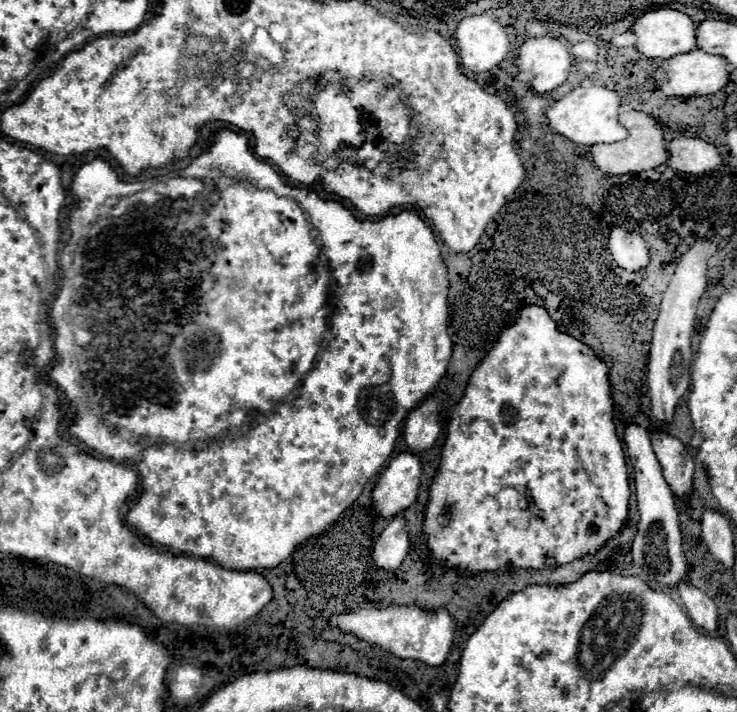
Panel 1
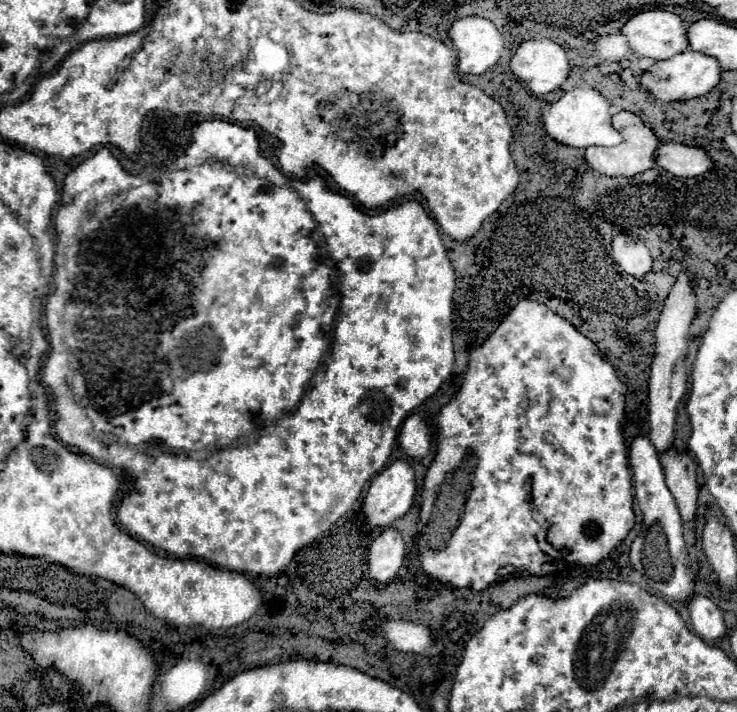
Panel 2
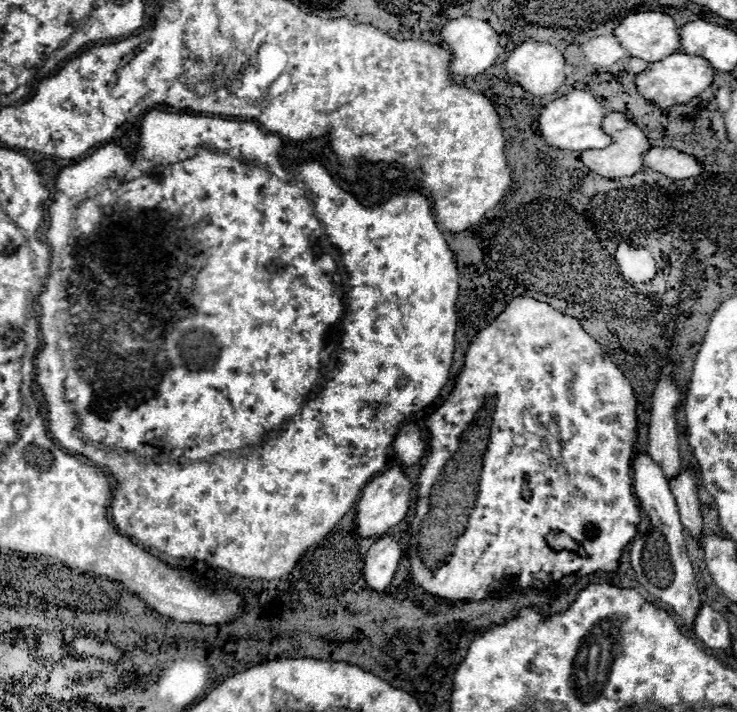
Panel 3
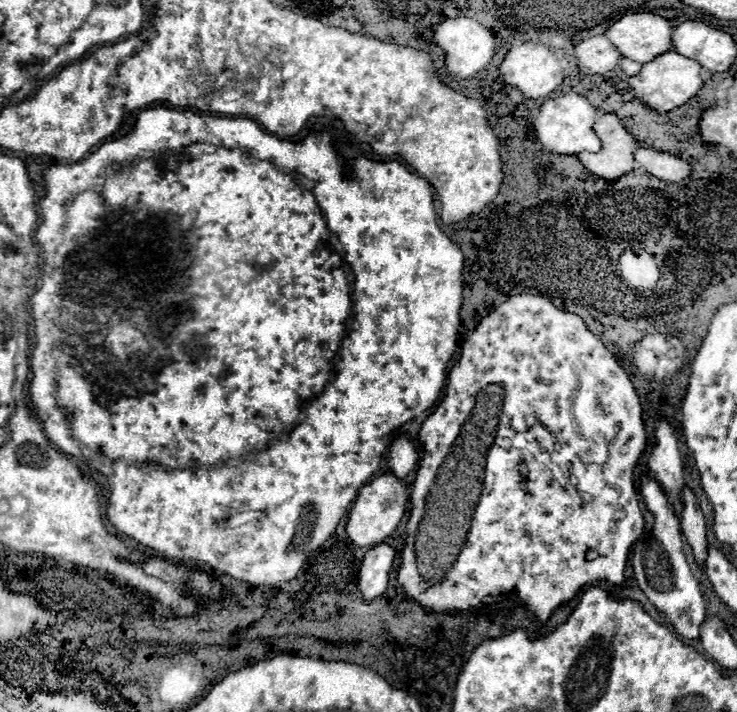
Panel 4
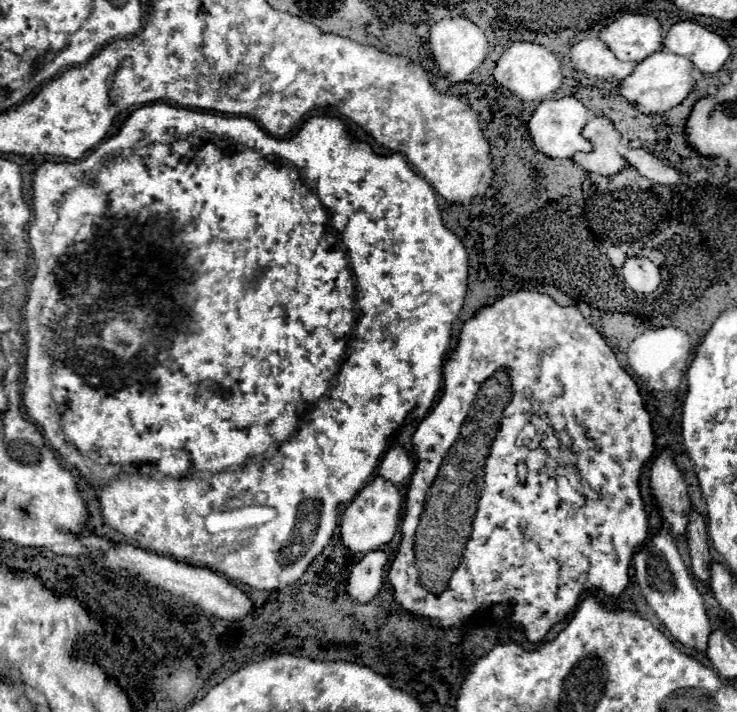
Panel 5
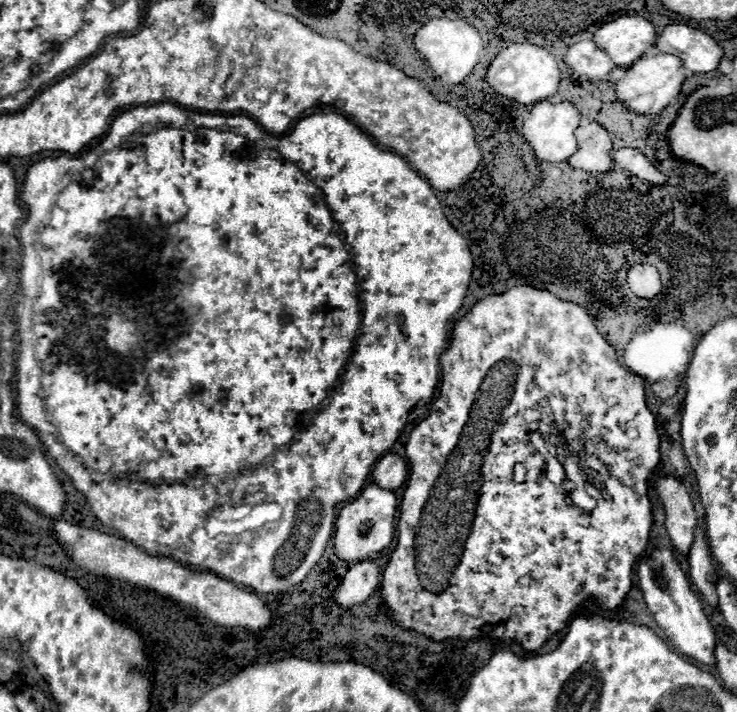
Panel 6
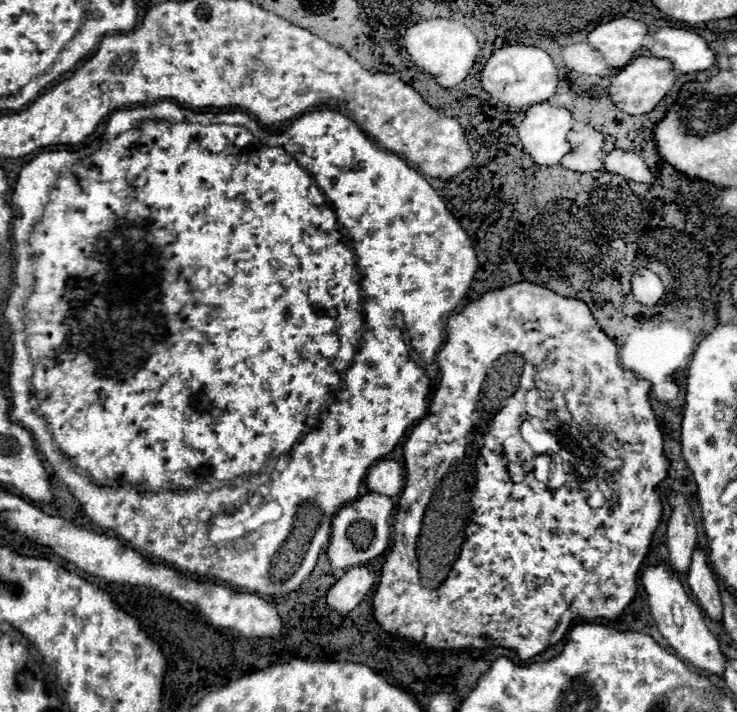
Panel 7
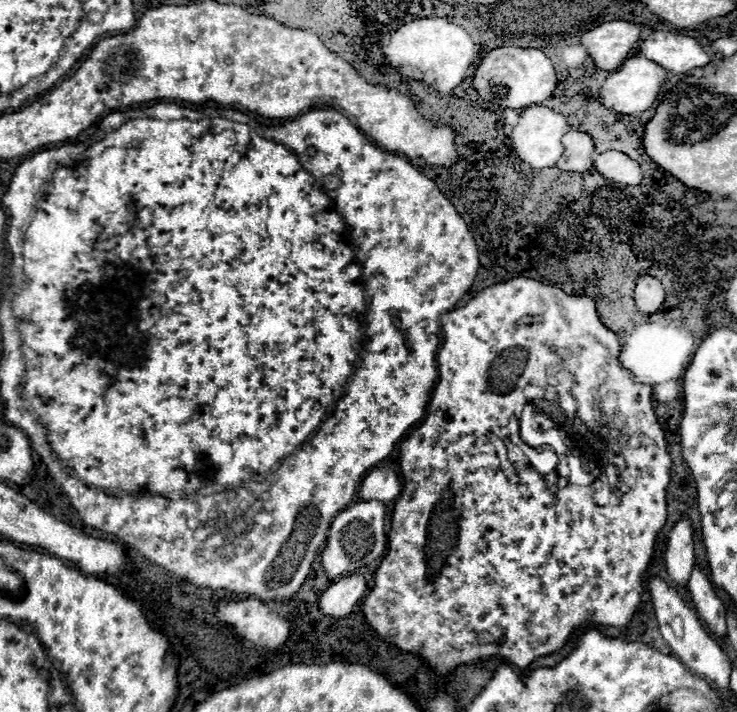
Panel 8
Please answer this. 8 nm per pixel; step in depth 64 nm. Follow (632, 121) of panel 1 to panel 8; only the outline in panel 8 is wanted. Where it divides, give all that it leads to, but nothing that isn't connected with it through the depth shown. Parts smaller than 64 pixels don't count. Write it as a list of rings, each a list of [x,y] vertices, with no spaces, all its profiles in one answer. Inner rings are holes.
[[[570,130],[568,134],[564,134],[562,142],[564,142],[564,154],[562,158],[558,158],[556,168],[564,172],[586,172],[592,168],[594,142],[588,134]]]

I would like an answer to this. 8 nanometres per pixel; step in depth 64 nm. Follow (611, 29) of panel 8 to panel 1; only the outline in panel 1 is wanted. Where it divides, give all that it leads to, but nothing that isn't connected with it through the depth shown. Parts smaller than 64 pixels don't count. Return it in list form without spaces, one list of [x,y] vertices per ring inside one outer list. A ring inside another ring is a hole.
[[[654,10],[632,24],[636,50],[646,58],[672,58],[696,48],[694,22],[678,10]]]

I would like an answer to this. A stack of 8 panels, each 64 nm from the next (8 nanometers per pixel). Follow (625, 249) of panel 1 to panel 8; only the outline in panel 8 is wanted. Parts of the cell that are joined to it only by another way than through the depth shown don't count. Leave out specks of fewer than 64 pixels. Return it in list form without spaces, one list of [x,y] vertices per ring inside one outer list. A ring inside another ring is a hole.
[[[652,276],[638,278],[636,290],[634,290],[634,302],[640,312],[656,314],[658,308],[664,304],[664,298],[666,298],[666,294],[664,294],[660,280],[656,280]]]

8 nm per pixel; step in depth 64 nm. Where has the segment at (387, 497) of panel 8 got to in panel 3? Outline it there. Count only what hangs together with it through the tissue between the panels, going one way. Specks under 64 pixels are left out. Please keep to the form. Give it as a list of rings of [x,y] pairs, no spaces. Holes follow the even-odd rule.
[[[412,422],[404,424],[400,428],[400,434],[396,434],[396,442],[392,442],[392,450],[394,450],[394,460],[402,470],[416,464],[426,452],[426,442],[422,438],[420,426]]]

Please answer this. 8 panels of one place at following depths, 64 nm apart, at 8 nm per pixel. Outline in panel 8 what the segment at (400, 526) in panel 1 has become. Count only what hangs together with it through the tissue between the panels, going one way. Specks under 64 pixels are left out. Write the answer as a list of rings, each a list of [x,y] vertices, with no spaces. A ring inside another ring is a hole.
[[[364,576],[342,578],[322,592],[318,600],[318,608],[324,616],[342,618],[356,608],[356,604],[364,596],[364,590],[366,590]]]

